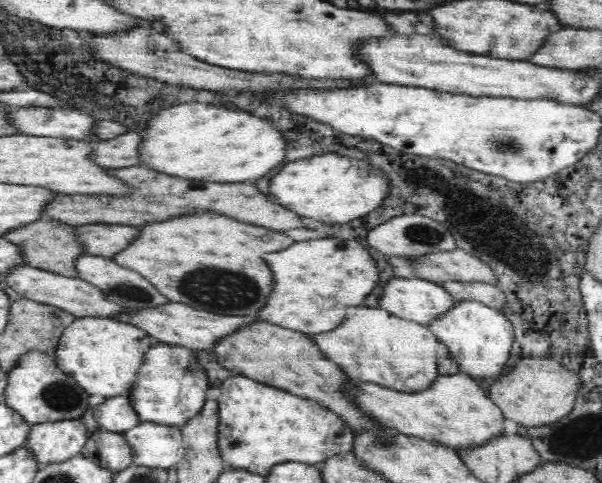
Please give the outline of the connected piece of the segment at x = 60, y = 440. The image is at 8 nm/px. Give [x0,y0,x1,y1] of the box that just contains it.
[24,417,89,467]

